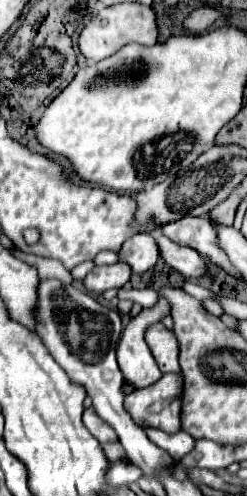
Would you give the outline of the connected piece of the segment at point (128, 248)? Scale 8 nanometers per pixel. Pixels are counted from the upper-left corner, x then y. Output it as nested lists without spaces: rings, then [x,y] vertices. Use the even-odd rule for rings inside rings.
[[[139,233],[135,237],[129,237],[119,249],[119,261],[127,263],[131,271],[139,275],[155,267],[157,259],[159,259],[159,249],[151,233]]]

